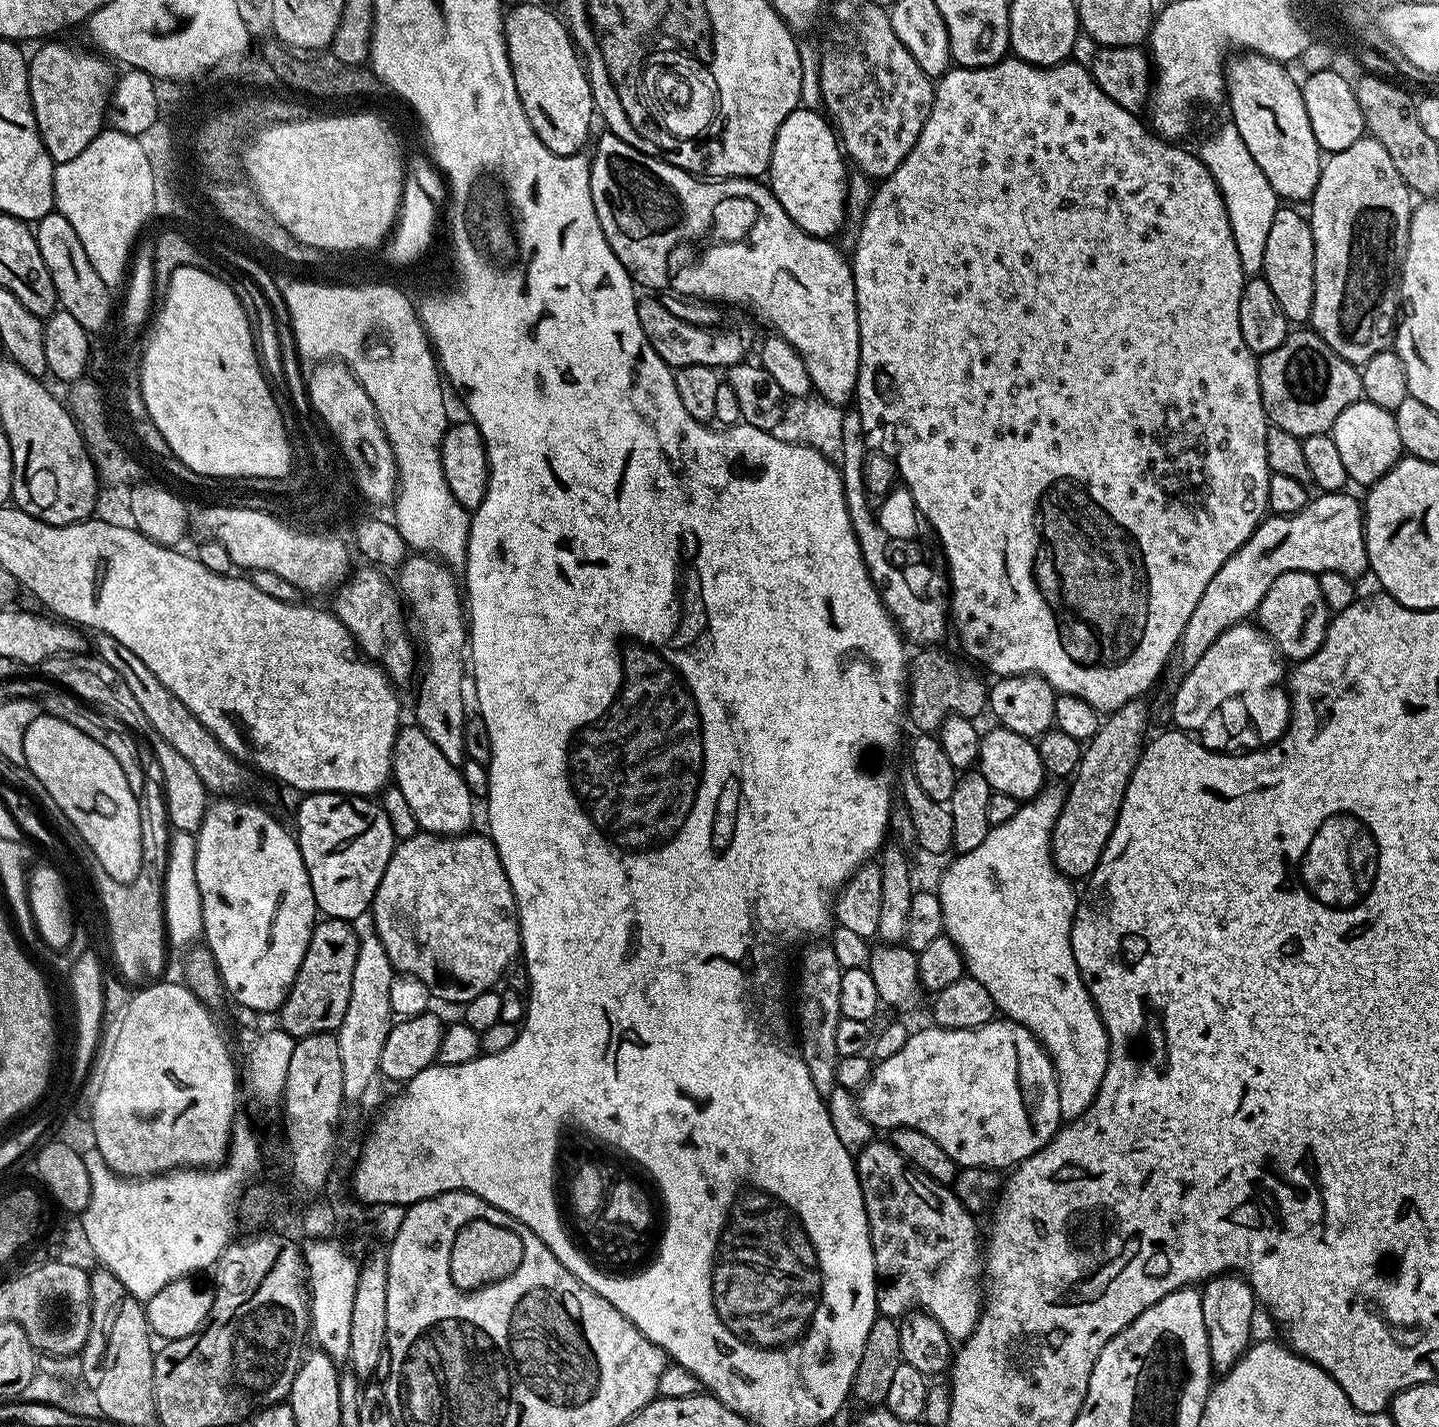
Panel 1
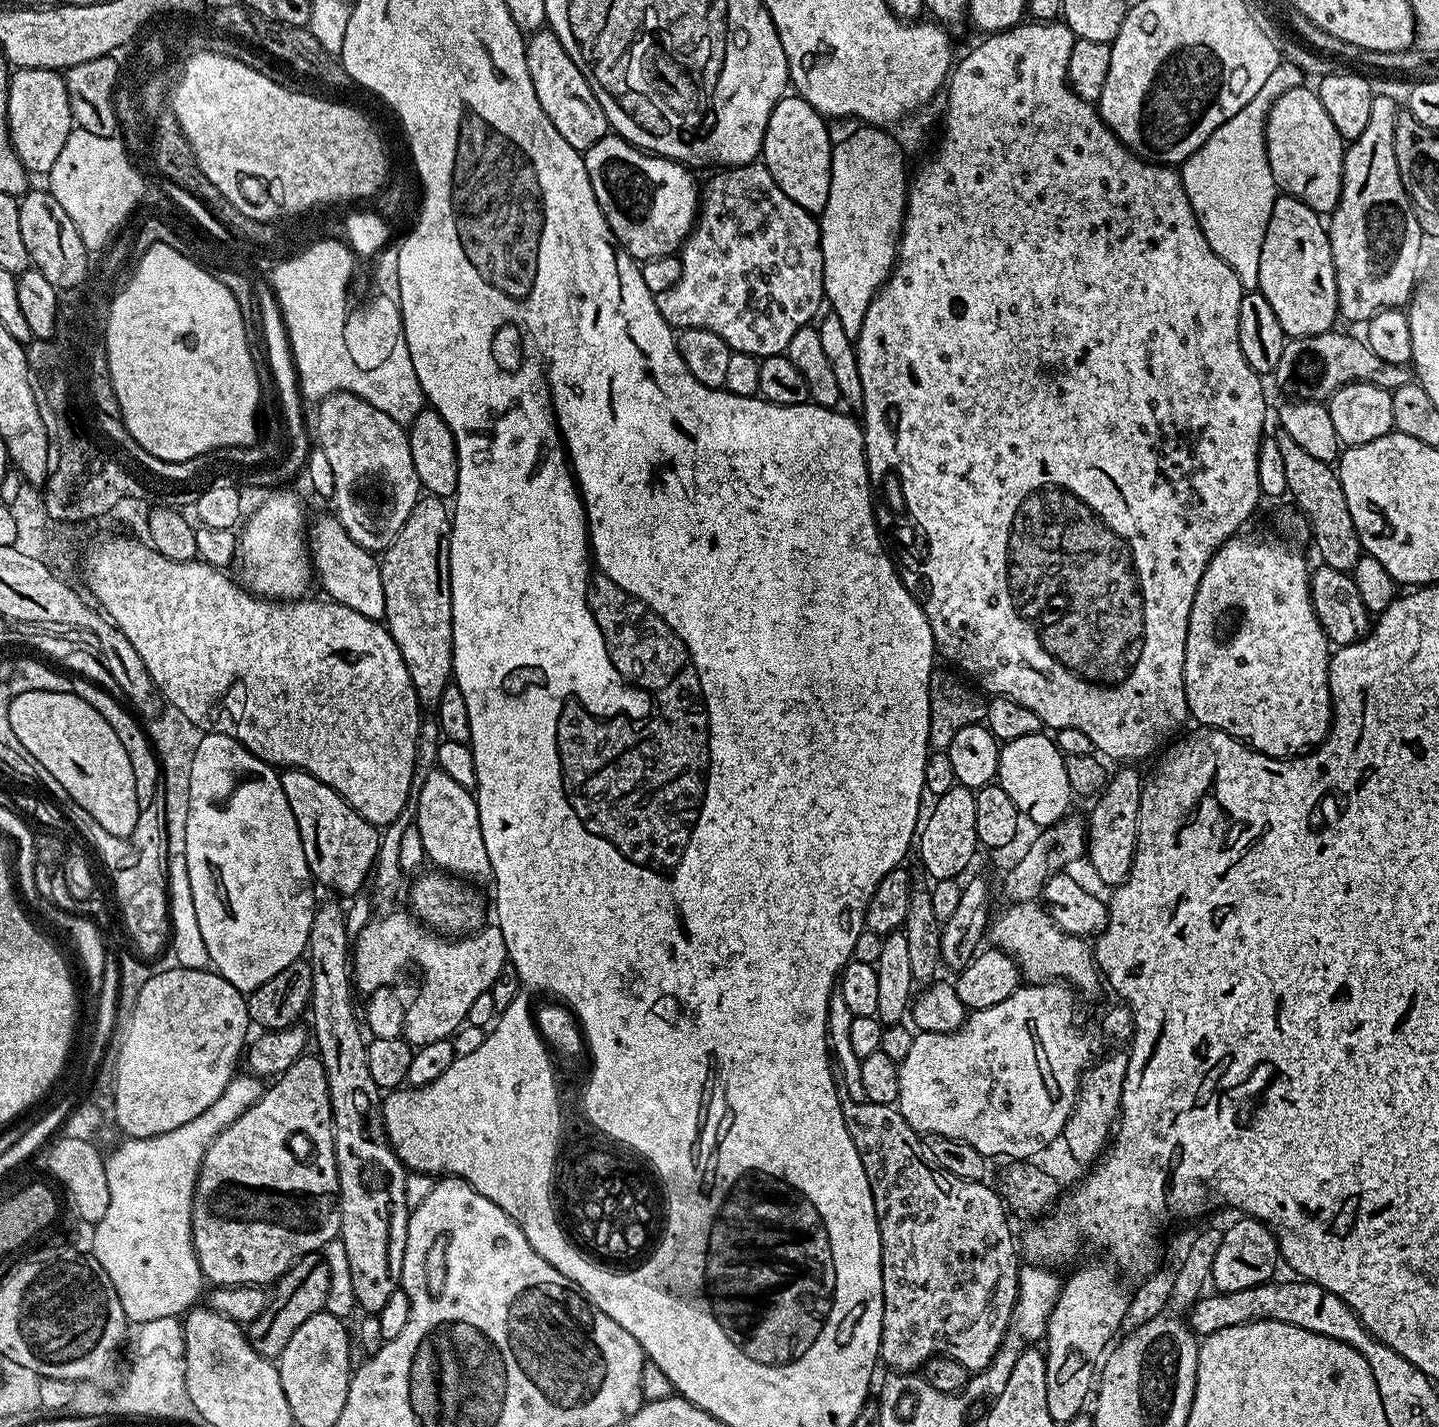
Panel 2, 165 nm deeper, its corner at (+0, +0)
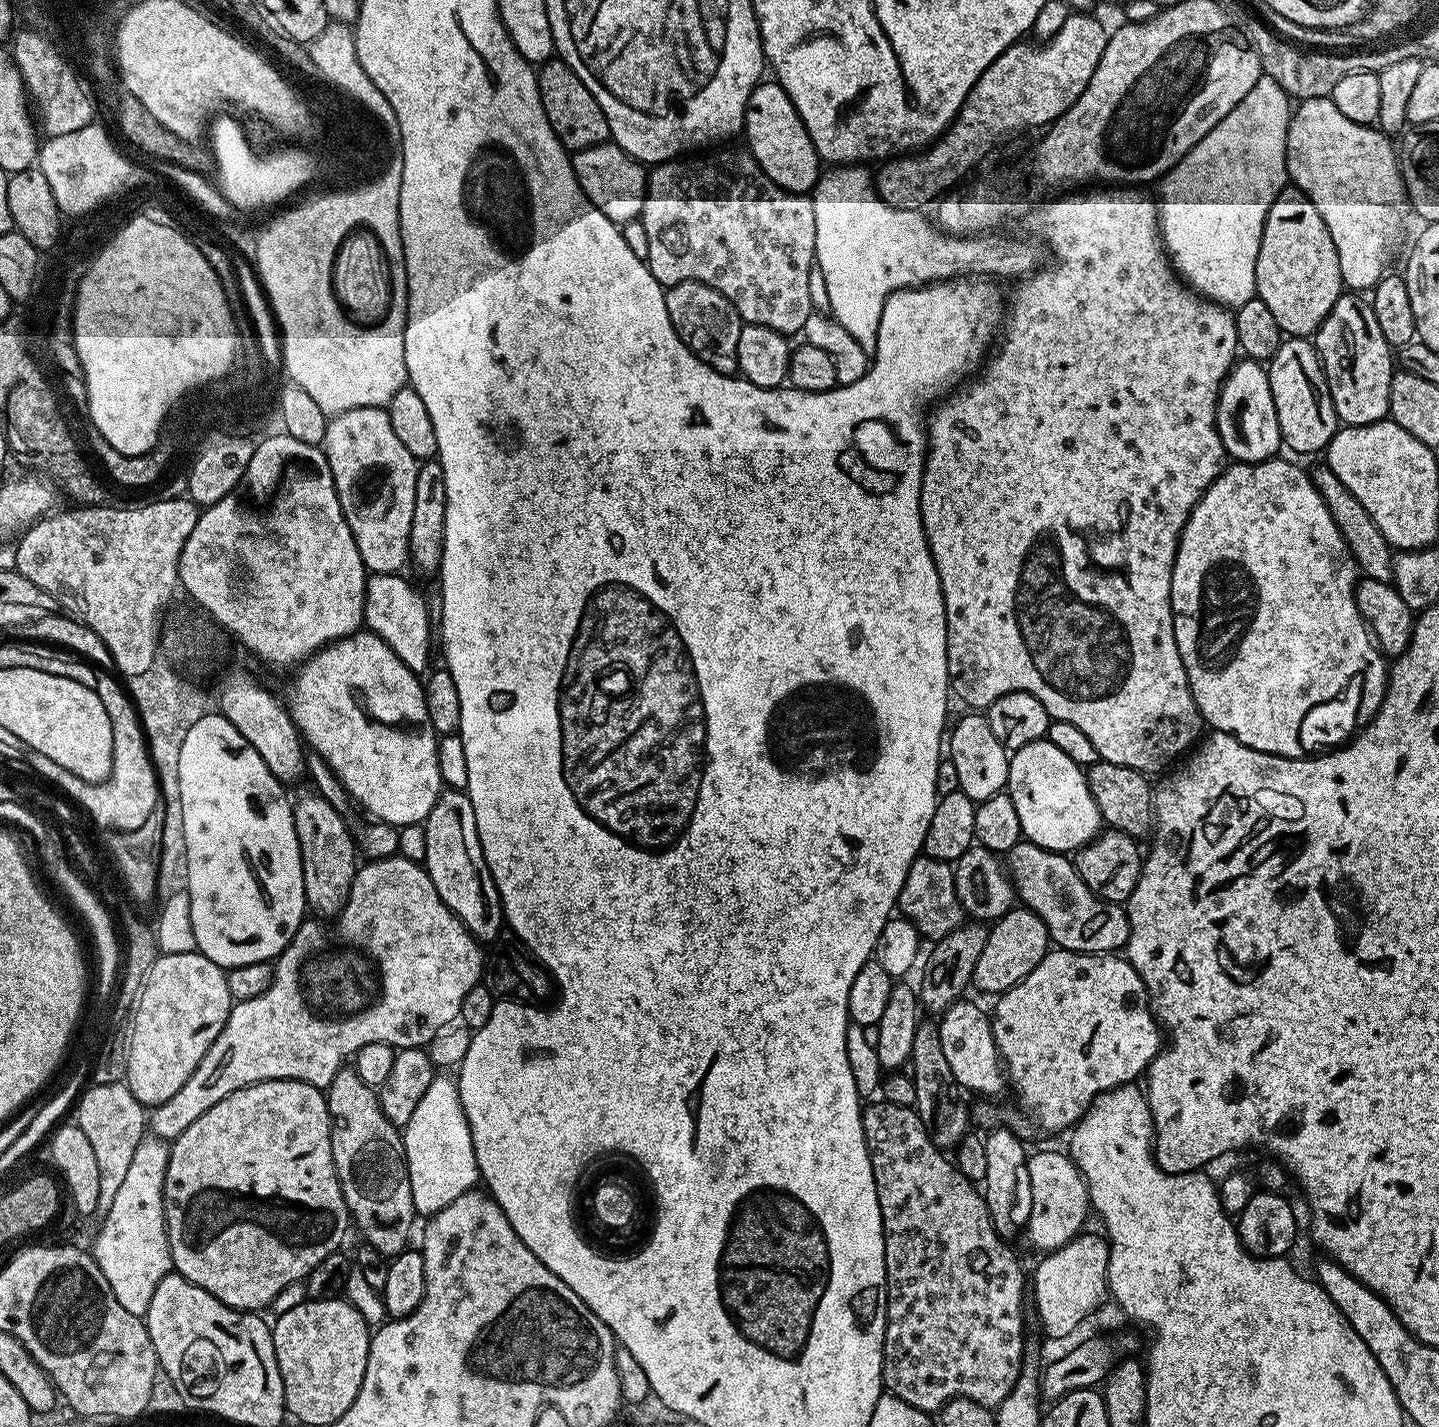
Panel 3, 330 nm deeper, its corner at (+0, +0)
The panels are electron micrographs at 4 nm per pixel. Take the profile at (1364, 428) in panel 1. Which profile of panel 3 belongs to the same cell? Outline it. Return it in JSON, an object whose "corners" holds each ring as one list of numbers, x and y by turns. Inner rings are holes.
{"corners":[[1341,294,1314,337,1337,421,1344,426,1373,424,1388,416,1394,371,1393,349,1386,338,1382,338,1382,329,1378,327,1378,318,1374,318,1371,303,1360,296,1363,295]]}

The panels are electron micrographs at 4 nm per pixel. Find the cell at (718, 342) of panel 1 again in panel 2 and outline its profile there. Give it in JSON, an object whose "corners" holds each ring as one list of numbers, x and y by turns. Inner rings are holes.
{"corners":[[753,162,743,164,737,168,726,168,713,172,716,173,709,178,708,185,705,188,703,185,702,191,699,193,696,222,678,253,681,262,681,276,668,289,662,290,661,293,655,295,658,314,662,314,662,318,666,320,673,330,701,328,718,334,718,338,722,338,722,342,726,342,726,346,731,348,733,352,750,354,757,358,787,353,790,340,794,338,794,334,802,327,813,323,812,315,819,310,820,303,823,305,826,300,823,278,823,252,820,249,820,221,813,213,802,210,802,206,798,206,798,202,794,202,794,198,786,198,786,194,782,194,778,182,774,182,770,170,763,162]]}

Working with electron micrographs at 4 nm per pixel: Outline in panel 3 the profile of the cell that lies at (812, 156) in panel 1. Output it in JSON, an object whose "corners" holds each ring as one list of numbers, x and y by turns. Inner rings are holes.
{"corners":[[779,82,771,83,757,84,748,99,743,130,743,135,748,136,747,151,751,152,761,170,787,192,811,193,822,175,821,158,814,150,814,142,794,102,790,102]]}

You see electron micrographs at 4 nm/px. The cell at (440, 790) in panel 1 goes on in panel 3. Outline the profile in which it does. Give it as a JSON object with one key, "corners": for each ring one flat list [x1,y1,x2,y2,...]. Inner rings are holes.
{"corners":[[441,791,438,802,434,802,434,810,430,810,423,826,426,830,426,854,422,863,434,882,434,890,438,890,438,898,442,898,444,905,464,923,471,936,475,936,481,942,494,939,500,932,500,924,502,928,505,923,504,909,500,906,500,895,494,878,486,866,482,842,478,838,478,822,474,818,474,806,467,791]]}

